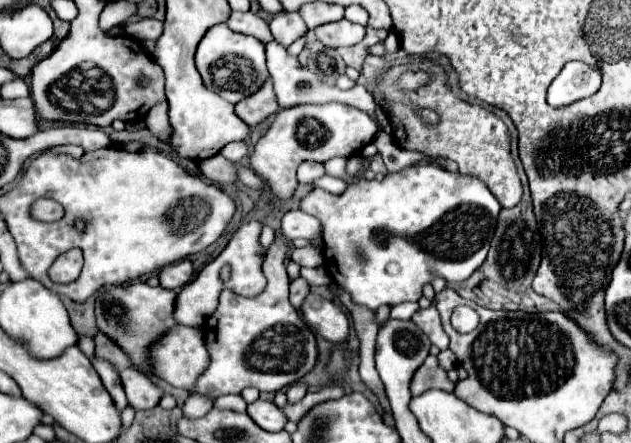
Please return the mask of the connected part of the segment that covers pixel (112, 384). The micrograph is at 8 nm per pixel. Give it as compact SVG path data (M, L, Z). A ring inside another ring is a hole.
M94 355L90 361L92 361L96 373L100 375L106 391L112 395L116 407L122 411L122 409L128 405L128 401L126 401L126 395L124 395L124 391L122 391L122 383L118 383L118 375L120 375L120 373L116 371L116 367L114 367L110 361L104 361L104 359L96 357L96 355Z

